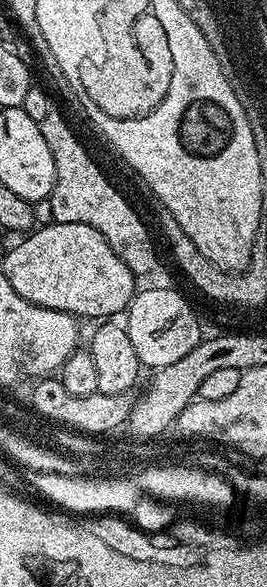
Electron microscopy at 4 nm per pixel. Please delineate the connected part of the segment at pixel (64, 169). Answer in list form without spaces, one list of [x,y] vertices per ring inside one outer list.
[[[52,110],[41,118],[39,123],[41,135],[49,146],[49,154],[53,154],[55,167],[55,185],[49,197],[51,204],[50,219],[57,224],[84,224],[93,226],[105,242],[129,266],[136,277],[143,278],[146,272],[155,268],[155,244],[151,241],[151,232],[139,212],[115,189],[115,184],[103,173],[103,168],[91,157],[91,152],[79,141],[71,124],[59,113]]]

